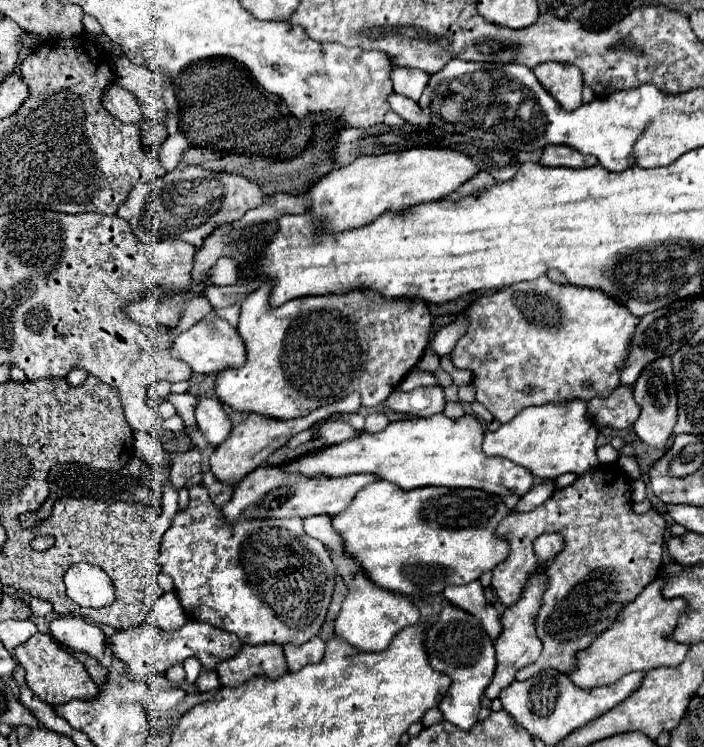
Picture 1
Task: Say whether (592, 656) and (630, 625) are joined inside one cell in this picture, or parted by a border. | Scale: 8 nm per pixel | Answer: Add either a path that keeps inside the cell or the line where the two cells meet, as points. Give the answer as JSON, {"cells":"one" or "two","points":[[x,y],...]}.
{"cells":"one","points":[[609,638]]}

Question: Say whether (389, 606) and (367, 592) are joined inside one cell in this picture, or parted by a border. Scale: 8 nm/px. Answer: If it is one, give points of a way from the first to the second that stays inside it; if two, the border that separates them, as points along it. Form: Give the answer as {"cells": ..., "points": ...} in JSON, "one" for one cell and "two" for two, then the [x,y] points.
{"cells":"one","points":[[387,599]]}

